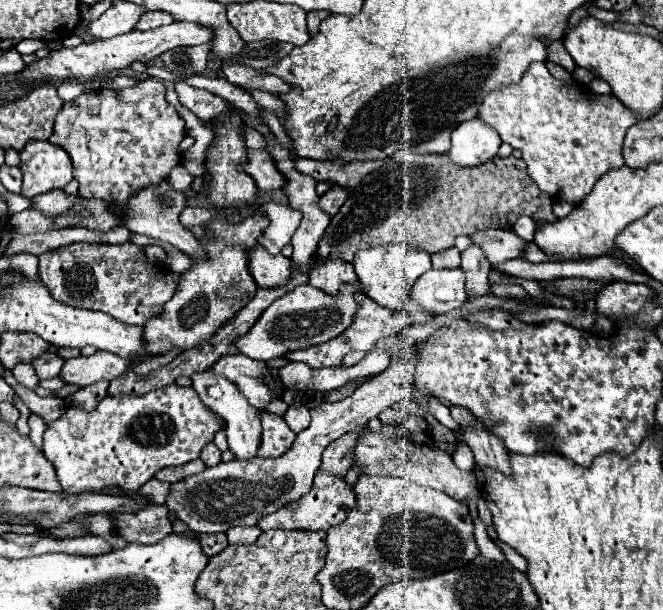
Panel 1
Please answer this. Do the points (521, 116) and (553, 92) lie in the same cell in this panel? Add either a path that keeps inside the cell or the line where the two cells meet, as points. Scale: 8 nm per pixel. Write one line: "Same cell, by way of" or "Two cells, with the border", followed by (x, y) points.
Same cell, by way of (525, 116)

